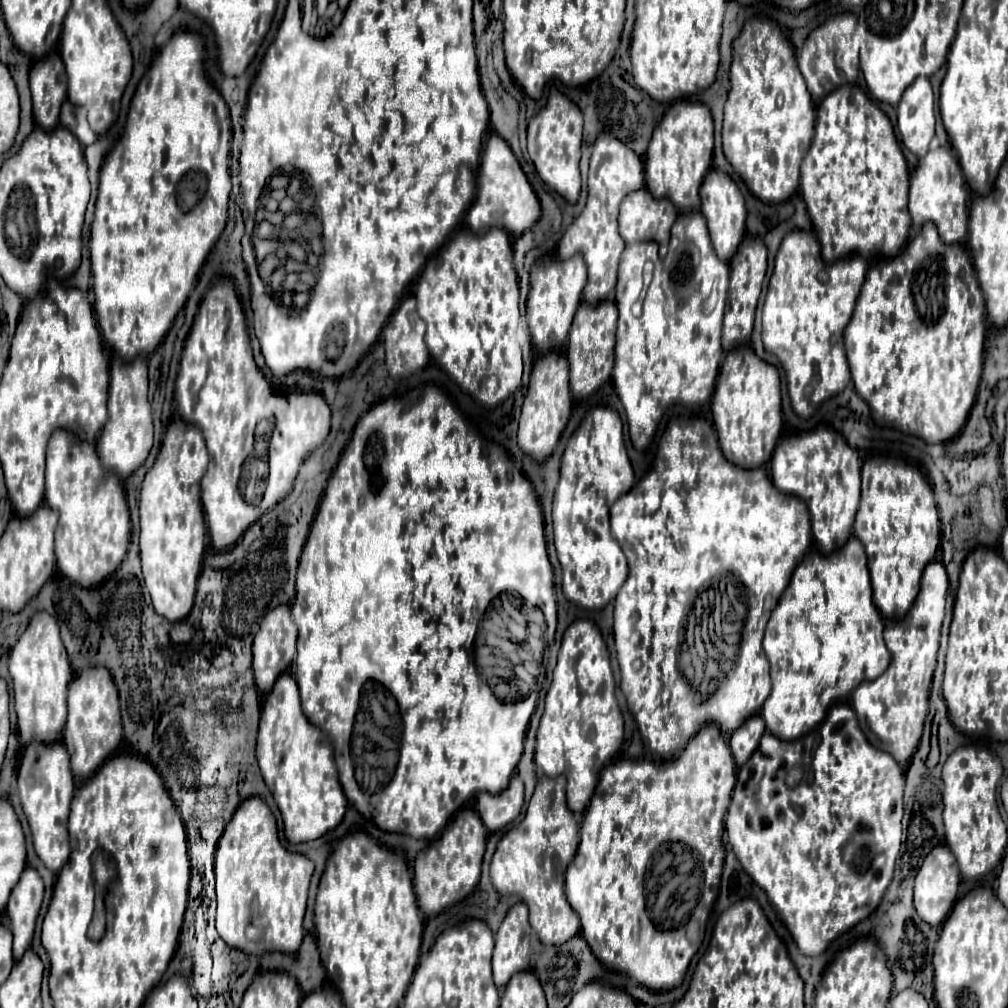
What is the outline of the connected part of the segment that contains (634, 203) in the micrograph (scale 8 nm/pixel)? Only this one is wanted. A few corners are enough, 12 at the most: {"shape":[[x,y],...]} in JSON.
{"shape":[[646,188],[620,204],[626,244],[666,250],[676,208]]}

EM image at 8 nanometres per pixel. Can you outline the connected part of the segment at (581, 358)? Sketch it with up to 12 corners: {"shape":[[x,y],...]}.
{"shape":[[582,304],[570,328],[570,390],[584,400],[614,366],[618,308]]}

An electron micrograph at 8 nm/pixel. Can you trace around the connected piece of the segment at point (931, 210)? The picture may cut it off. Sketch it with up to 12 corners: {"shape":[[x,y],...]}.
{"shape":[[950,146],[910,172],[912,234],[962,244],[968,190]]}

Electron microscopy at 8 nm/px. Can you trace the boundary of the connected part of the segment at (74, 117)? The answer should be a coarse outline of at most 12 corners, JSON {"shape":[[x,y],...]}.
{"shape":[[62,106],[60,126],[68,128],[82,146],[90,146],[96,134],[90,130],[82,108]]}

